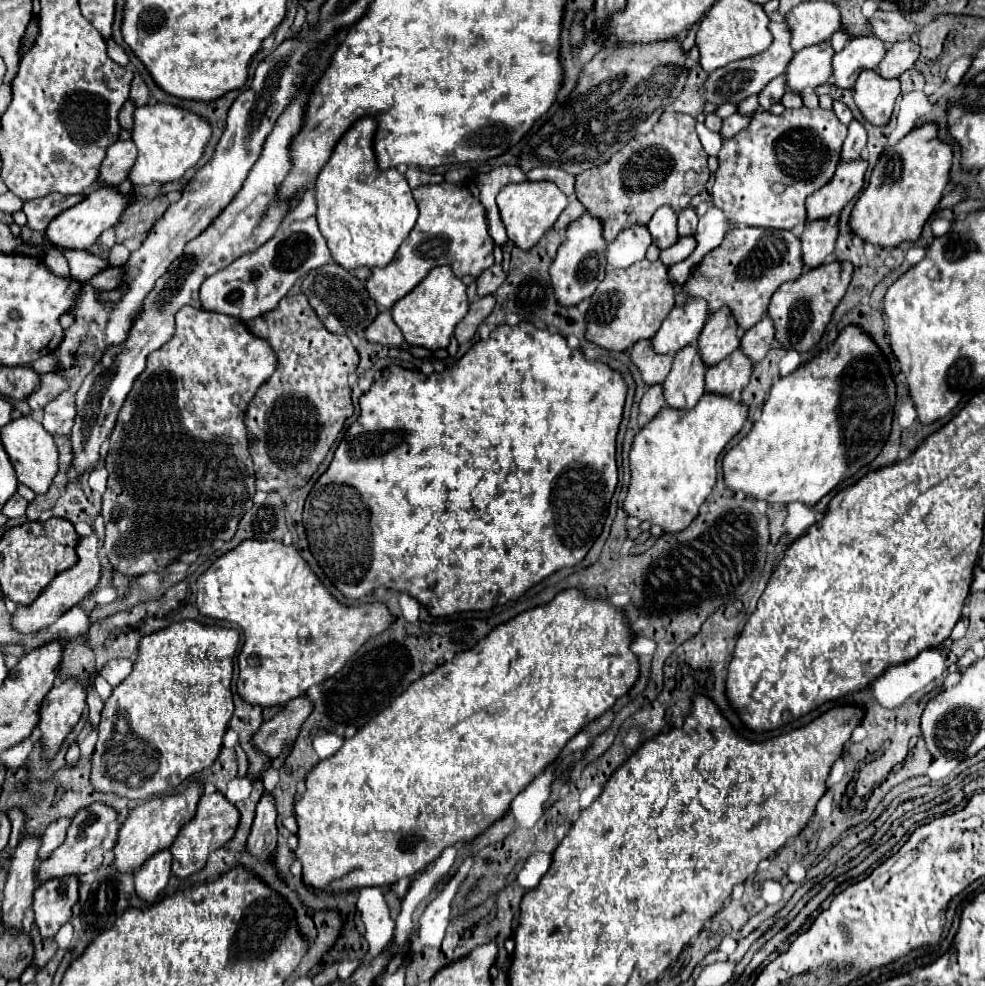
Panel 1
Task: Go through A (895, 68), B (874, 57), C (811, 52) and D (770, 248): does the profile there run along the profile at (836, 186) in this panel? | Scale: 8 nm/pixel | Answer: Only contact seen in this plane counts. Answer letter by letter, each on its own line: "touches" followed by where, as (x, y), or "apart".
A: apart
B: apart
C: apart
D: apart

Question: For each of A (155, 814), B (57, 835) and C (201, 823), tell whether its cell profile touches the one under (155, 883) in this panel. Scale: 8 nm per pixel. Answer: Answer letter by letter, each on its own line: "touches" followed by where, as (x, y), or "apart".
A: touches (150, 857)
B: apart
C: touches (171, 861)

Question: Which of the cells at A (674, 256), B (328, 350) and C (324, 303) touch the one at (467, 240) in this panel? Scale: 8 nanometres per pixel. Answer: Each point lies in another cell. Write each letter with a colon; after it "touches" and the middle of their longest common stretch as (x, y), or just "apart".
A: apart
B: apart
C: touches (370, 297)

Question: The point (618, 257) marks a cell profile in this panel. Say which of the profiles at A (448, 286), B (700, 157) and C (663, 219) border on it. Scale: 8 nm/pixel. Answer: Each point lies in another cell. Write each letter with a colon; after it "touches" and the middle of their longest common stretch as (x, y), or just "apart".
A: apart
B: touches (626, 229)
C: touches (649, 233)

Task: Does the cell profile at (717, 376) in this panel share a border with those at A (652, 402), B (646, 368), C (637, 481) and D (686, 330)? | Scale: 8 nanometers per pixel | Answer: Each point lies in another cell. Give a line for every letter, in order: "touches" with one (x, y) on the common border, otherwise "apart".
A: apart
B: apart
C: touches (718, 393)
D: apart

